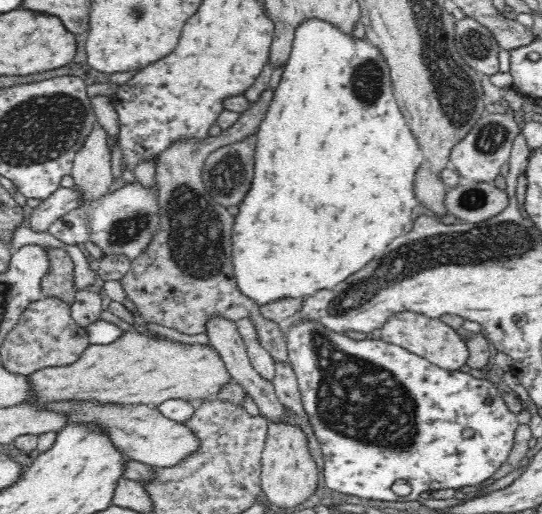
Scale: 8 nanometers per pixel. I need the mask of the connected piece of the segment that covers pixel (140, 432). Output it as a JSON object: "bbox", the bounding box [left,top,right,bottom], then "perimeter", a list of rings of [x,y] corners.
{"bbox":[68,403,203,468],"perimeter":[[[85,403],[83,408],[79,408],[77,414],[68,420],[68,424],[93,420],[96,424],[107,425],[112,443],[117,448],[124,449],[124,453],[131,456],[133,461],[153,468],[176,467],[177,464],[183,463],[191,455],[196,454],[203,446],[200,437],[187,424],[171,420],[161,414],[156,407],[150,405],[94,406],[93,403]]]}

